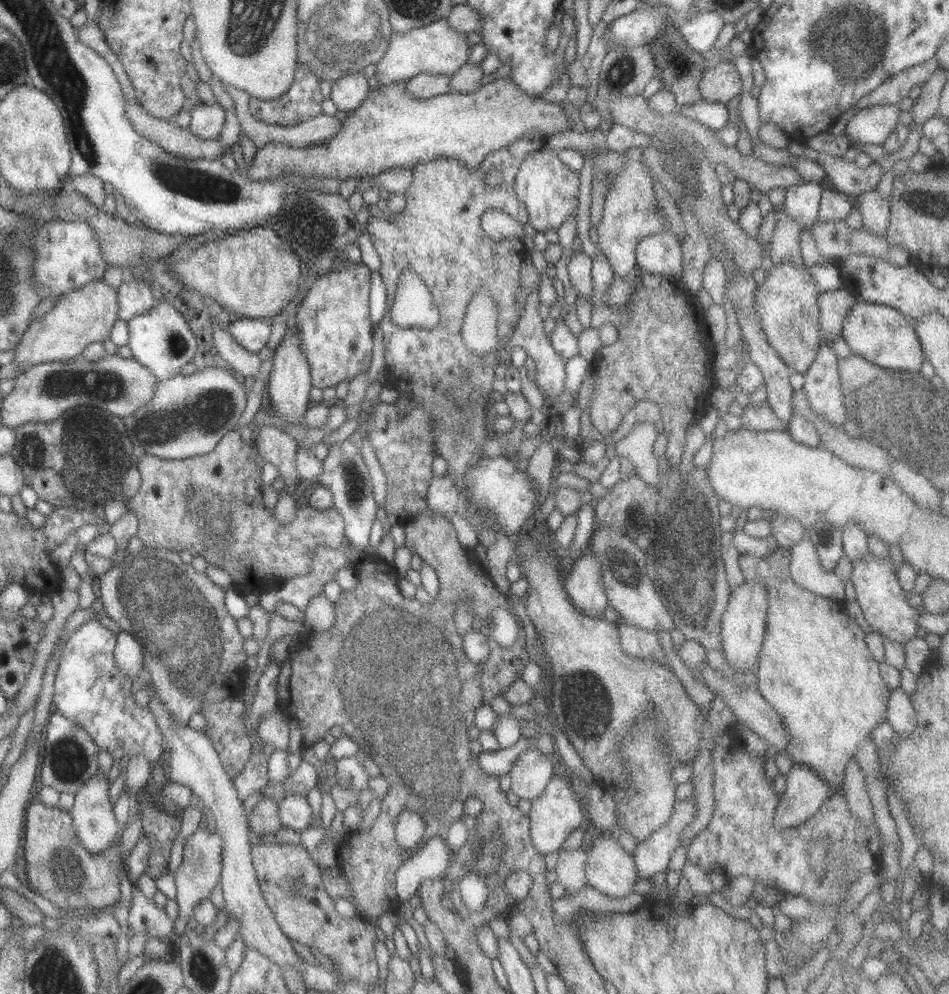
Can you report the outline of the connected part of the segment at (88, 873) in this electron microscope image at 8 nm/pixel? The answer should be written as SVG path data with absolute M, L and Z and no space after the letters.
M32 799L24 812L23 860L29 890L39 894L61 910L74 908L104 908L116 903L119 896L118 880L121 868L125 868L118 852L118 840L110 848L97 855L90 855L78 843L68 812L57 806L46 806Z

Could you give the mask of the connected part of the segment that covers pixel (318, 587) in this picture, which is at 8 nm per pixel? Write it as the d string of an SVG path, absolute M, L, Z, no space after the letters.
M317 546L304 575L260 591L257 605L270 612L278 603L291 604L304 613L309 600L322 593L323 585L332 580L335 571L345 567L349 562L341 550Z

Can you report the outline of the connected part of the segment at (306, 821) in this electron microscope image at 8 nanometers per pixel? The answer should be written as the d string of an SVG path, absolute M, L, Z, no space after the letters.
M285 793L276 803L280 826L299 832L310 826L311 809L303 795Z

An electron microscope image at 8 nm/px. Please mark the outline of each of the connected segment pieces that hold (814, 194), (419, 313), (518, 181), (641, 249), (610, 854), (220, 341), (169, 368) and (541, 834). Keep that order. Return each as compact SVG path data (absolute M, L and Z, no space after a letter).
M801 182L786 188L782 210L793 222L810 228L817 220L818 204L823 188L819 183Z
M409 270L399 275L397 292L387 308L390 321L400 329L430 329L438 321L438 308L421 279Z
M540 150L523 158L516 172L513 188L518 201L523 203L528 214L527 222L534 232L544 233L546 230L557 230L559 225L576 212L577 186L579 179L567 166L559 161L556 151Z
M670 230L644 236L634 250L636 267L662 278L681 274L681 257L680 243Z
M601 832L585 850L587 885L611 898L621 898L632 892L633 884L639 880L634 860L630 853L621 849L615 832Z
M213 324L213 352L222 360L227 362L227 368L239 377L256 378L261 360L256 354L247 352L242 346L239 346L233 337L229 334L227 328L221 328Z
M155 303L147 312L129 319L126 325L126 347L130 350L131 358L147 368L157 381L179 374L181 368L191 362L198 346L198 340L194 336L195 326L183 320L171 304Z
M558 772L553 774L545 788L530 800L530 808L526 816L530 841L542 855L558 851L571 832L585 825L584 810L579 796L573 792L567 778Z

